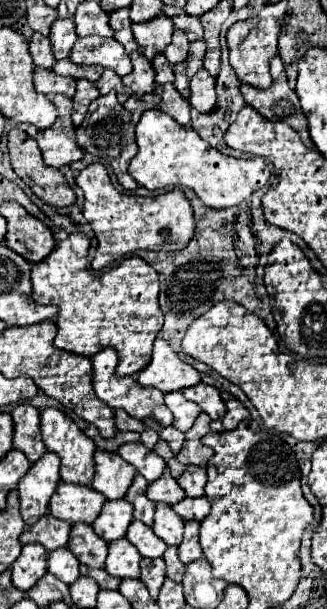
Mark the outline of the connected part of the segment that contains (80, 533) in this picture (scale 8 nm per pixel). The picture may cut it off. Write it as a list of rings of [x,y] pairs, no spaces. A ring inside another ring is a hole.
[[[73,524],[69,534],[67,548],[75,554],[75,558],[89,568],[103,568],[107,558],[107,542],[99,538],[91,526]]]

